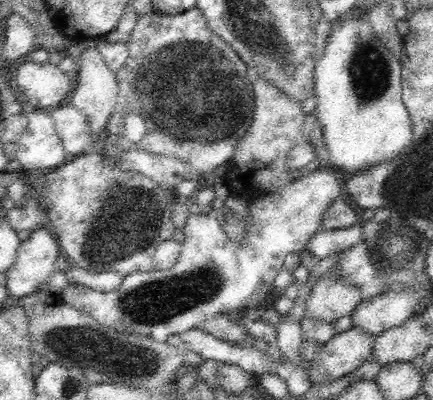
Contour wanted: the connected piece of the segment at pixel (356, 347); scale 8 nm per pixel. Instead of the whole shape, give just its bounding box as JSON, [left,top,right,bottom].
[307,326,374,381]

